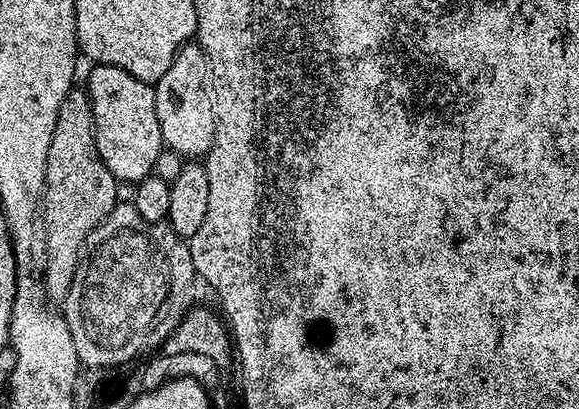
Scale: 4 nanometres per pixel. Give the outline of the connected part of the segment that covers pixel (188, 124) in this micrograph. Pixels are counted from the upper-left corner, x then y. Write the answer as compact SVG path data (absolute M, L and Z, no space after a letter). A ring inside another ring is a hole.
M199 43L183 45L154 88L154 107L165 146L183 159L207 158L216 134L216 94L210 59L203 47Z

